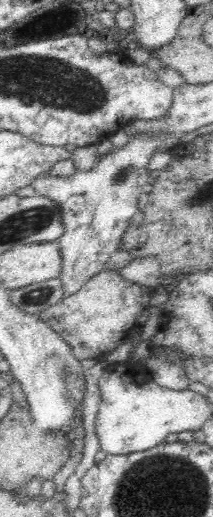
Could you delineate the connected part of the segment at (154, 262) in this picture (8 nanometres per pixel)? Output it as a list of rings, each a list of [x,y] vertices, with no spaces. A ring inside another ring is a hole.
[[[157,257],[136,258],[119,270],[126,281],[134,282],[153,289],[161,285],[163,276],[161,263]]]

